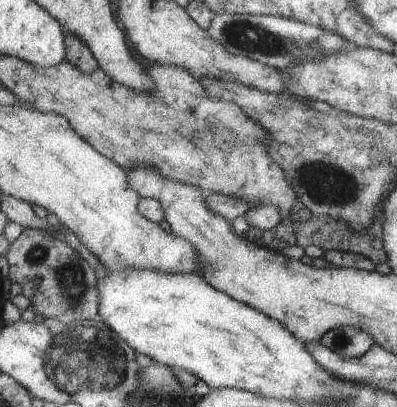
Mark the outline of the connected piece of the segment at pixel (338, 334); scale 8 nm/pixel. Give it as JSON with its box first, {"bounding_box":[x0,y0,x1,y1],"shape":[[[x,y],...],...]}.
{"bounding_box":[321,326,376,358],"shape":[[[347,326],[327,332],[321,341],[334,352],[348,358],[361,358],[376,344],[371,334]]]}

